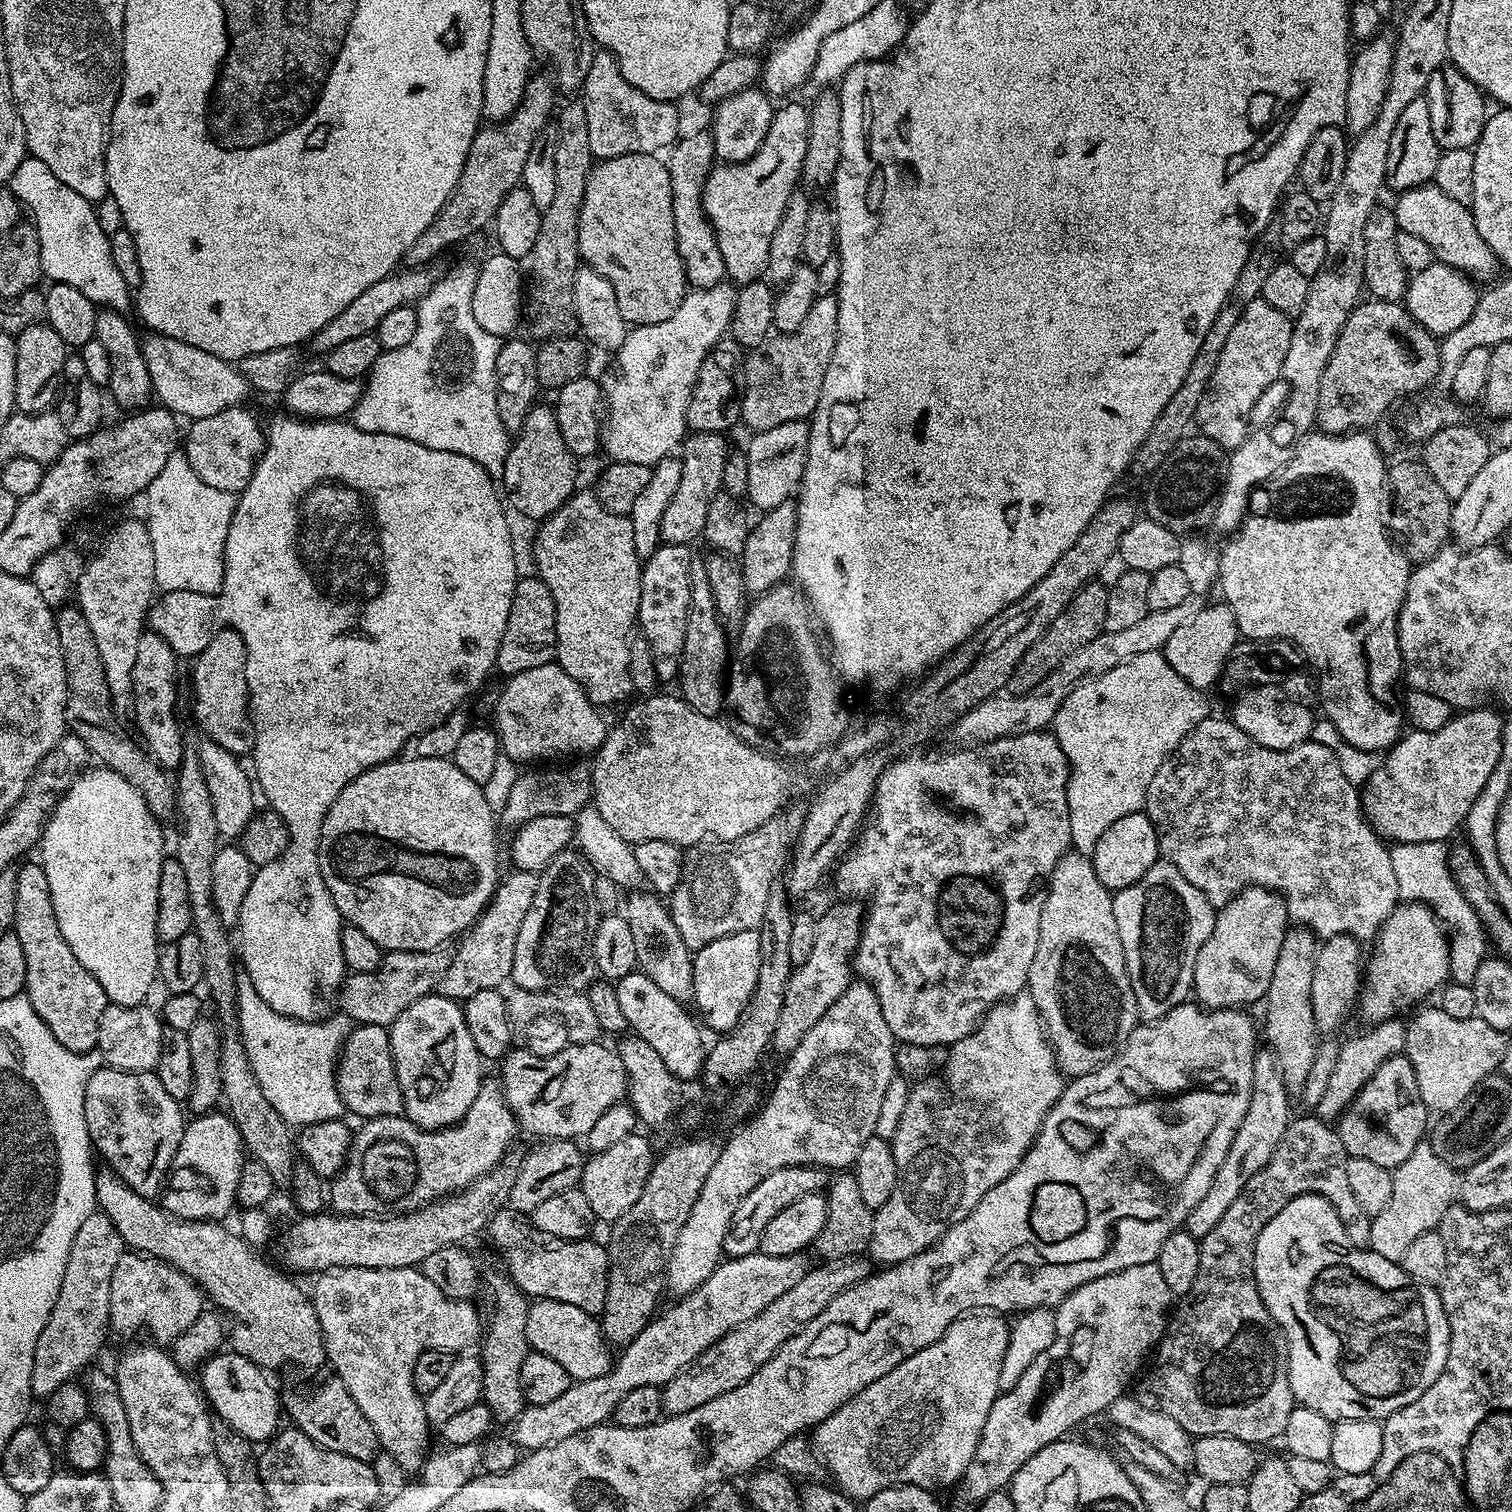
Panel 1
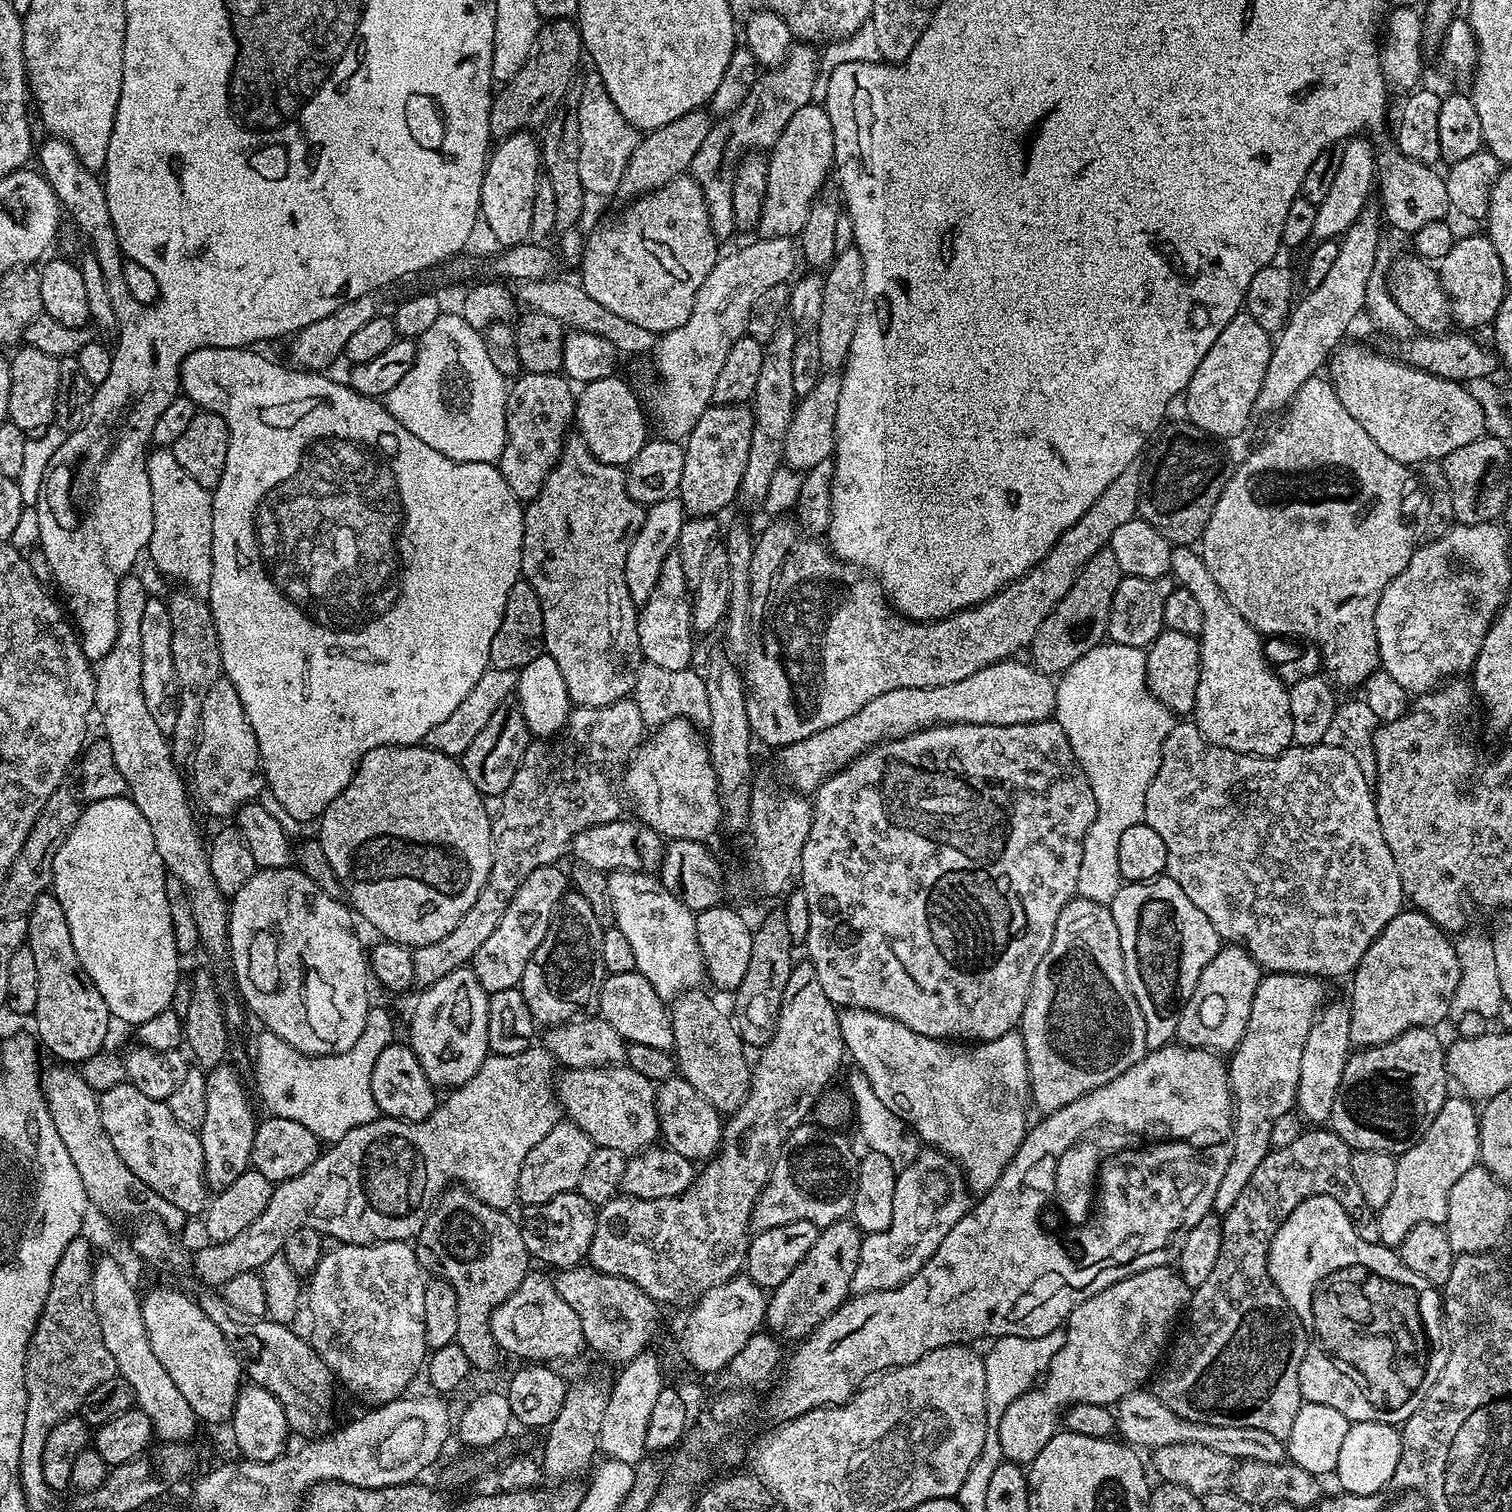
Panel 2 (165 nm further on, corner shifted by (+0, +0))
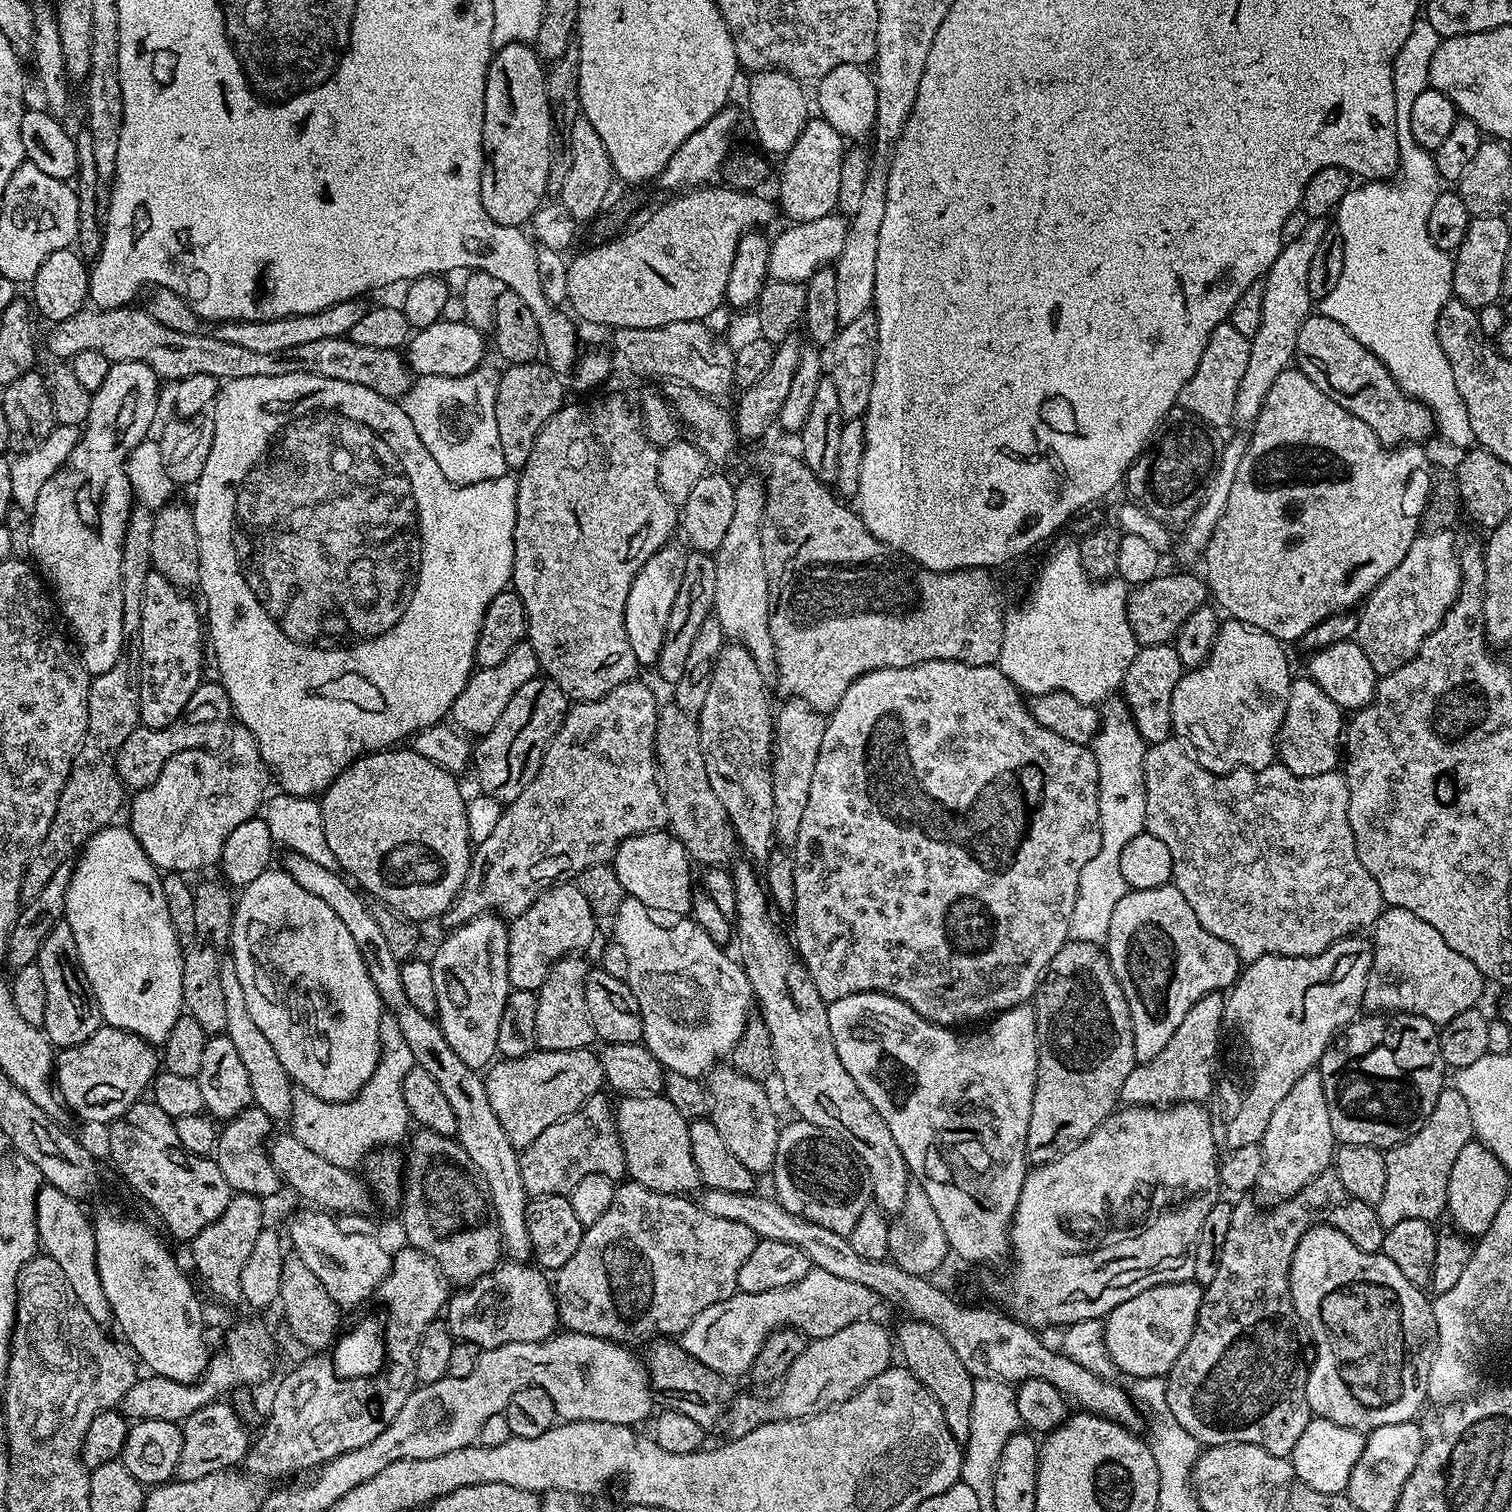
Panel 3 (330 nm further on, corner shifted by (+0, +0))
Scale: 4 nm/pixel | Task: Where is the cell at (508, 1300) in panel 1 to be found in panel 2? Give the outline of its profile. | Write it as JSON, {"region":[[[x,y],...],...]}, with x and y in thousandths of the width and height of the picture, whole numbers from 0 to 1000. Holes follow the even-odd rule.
{"region":[[[297,784],[285,797],[284,801],[281,804],[279,813],[274,819],[275,831],[281,842],[300,851],[300,856],[303,858],[303,882],[301,889],[306,890],[308,898],[311,898],[312,904],[315,906],[325,905],[328,902],[328,899],[331,899],[332,895],[328,891],[323,873],[325,870],[325,867],[332,861],[335,861],[335,858],[337,858],[340,853],[343,853],[345,845],[351,841],[351,831],[348,827],[348,821],[345,821],[344,810],[336,804],[335,801],[321,798],[321,795],[317,794],[308,786]]]}

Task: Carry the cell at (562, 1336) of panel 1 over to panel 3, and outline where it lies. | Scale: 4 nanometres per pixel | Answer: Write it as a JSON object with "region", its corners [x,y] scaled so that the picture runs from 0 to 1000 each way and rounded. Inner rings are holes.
{"region":[[[331,835],[328,839],[306,853],[298,855],[295,875],[302,886],[313,888],[317,892],[340,888],[358,888],[369,878],[368,855],[356,838],[349,835]]]}

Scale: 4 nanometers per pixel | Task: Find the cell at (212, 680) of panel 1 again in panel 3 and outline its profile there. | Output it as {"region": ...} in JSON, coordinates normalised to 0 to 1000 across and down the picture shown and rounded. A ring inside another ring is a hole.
{"region":[[[156,480],[153,485],[151,483],[151,493],[149,495],[146,495],[144,497],[140,497],[140,494],[136,493],[134,495],[126,495],[126,496],[120,496],[120,499],[115,499],[115,501],[112,501],[112,504],[110,504],[110,507],[107,507],[107,512],[104,512],[104,515],[102,515],[102,517],[99,520],[92,522],[89,524],[90,526],[87,527],[86,534],[84,535],[85,542],[83,542],[84,547],[87,548],[89,554],[91,556],[94,560],[94,562],[97,562],[97,565],[99,567],[99,570],[102,573],[106,575],[106,577],[118,577],[120,578],[125,578],[129,574],[138,574],[144,571],[147,565],[147,560],[149,557],[149,554],[152,554],[152,549],[155,549],[157,546],[160,546],[160,544],[167,542],[173,536],[173,532],[176,528],[176,523],[175,521],[177,520],[177,516],[179,519],[179,511],[173,499],[171,496],[171,491],[168,488],[168,485],[165,485],[165,483],[163,483],[161,480]]]}

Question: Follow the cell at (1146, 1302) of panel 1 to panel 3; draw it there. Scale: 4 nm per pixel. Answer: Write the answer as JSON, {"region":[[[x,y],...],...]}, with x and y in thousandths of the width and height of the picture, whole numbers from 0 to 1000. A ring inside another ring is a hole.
{"region":[[[787,846],[761,851],[745,858],[730,873],[730,890],[736,903],[740,907],[741,905],[746,911],[772,911],[776,901],[779,901],[779,896],[784,893],[784,888],[790,882],[796,855],[796,851]]]}

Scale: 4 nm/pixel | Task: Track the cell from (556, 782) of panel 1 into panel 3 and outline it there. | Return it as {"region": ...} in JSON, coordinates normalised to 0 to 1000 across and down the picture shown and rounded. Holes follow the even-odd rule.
{"region":[[[421,448],[415,450],[411,454],[403,456],[402,460],[399,460],[395,463],[384,463],[376,468],[373,474],[373,477],[370,478],[370,482],[368,483],[366,488],[362,492],[362,495],[360,497],[360,503],[358,504],[356,512],[351,517],[351,520],[348,520],[348,522],[345,522],[345,525],[343,525],[343,528],[338,529],[331,536],[329,546],[327,546],[324,554],[321,554],[318,558],[314,559],[312,571],[310,573],[308,578],[308,583],[303,589],[299,600],[292,606],[292,610],[295,612],[294,614],[300,615],[320,604],[329,603],[334,609],[338,610],[348,602],[351,602],[351,599],[357,593],[357,591],[360,589],[361,586],[367,585],[371,581],[376,581],[380,577],[388,575],[388,573],[391,571],[399,571],[404,569],[405,565],[407,563],[407,559],[411,558],[414,554],[421,553],[425,550],[436,550],[441,546],[440,530],[438,524],[437,523],[437,517],[434,509],[434,494],[433,493],[435,465],[434,466],[433,459],[427,453],[423,452],[422,450],[423,449]]]}

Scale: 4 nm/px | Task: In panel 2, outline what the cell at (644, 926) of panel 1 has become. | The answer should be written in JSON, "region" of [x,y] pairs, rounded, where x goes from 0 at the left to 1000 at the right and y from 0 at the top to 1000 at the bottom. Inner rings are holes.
{"region":[[[458,655],[452,656],[447,659],[443,664],[443,671],[444,673],[444,683],[446,684],[446,700],[449,711],[452,712],[459,721],[468,730],[472,731],[474,735],[477,737],[483,737],[489,732],[490,729],[493,726],[497,708],[496,701],[492,699],[493,691],[489,687],[489,684],[485,677],[485,673],[478,669],[470,659],[466,657],[466,655]]]}

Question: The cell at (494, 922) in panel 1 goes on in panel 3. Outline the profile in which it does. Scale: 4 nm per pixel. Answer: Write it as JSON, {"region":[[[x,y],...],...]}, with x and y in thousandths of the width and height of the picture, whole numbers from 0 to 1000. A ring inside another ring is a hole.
{"region":[[[370,583],[360,587],[357,593],[336,613],[336,649],[341,655],[355,657],[365,638],[373,632],[383,630],[394,619],[396,606],[385,594],[380,584]]]}

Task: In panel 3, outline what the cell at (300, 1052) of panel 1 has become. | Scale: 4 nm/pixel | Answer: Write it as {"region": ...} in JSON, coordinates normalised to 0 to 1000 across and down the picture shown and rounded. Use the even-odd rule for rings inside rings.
{"region":[[[259,671],[252,671],[250,684],[250,705],[247,705],[247,710],[242,718],[239,718],[237,724],[232,728],[222,730],[200,721],[194,722],[193,724],[193,751],[211,765],[232,774],[240,771],[242,765],[249,760],[261,757],[261,754],[267,755],[271,749],[271,739],[269,726],[266,724],[266,716],[269,716],[269,710],[271,710],[274,705],[274,697],[271,696],[271,691],[266,685],[266,681],[263,681],[263,676]]]}

